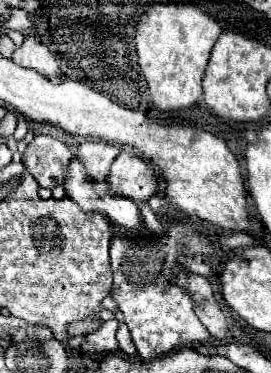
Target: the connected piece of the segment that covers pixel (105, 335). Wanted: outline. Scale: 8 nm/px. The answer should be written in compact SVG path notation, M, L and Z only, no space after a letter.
M117 319L105 321L99 327L99 331L85 337L81 351L85 351L85 353L115 353L115 351L119 351L119 345L117 345L117 339L115 339L117 327L119 327Z

